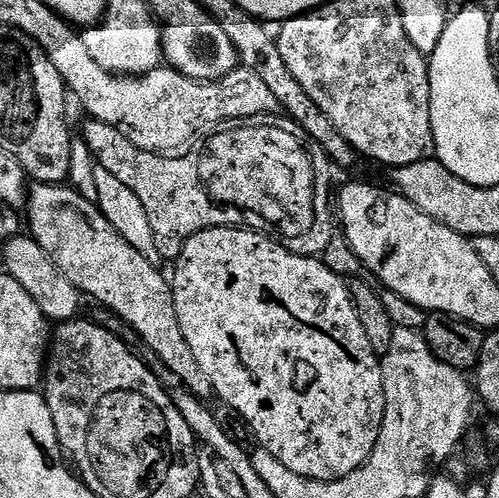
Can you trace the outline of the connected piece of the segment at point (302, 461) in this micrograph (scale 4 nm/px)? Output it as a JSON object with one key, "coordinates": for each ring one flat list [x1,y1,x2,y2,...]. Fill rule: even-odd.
{"coordinates":[[211,228,210,230,202,230,198,234,191,236,186,242,186,246,182,250,182,254,174,262,176,268,170,272,170,283,172,285,172,293,174,294,174,310,178,310,178,326,182,326,182,338,186,338,186,346,190,346,190,354,194,354,194,358,198,358,198,366,202,366,206,378,210,378,212,390,221,401,230,406,234,406,234,410,238,410,238,414,242,414,242,418,250,429,251,435,256,444,261,448,265,448,270,454,274,454,274,458,278,458,278,462,282,462,287,469,294,471,296,474,304,475,308,479,318,480,338,480,352,475,354,470,358,470,370,458,371,452,374,450,375,443,378,442,379,432,382,430,382,418,384,417,384,387,382,386,382,370,380,369,381,357,370,346,370,338,366,338,366,330,362,330,362,322,358,322,358,314,352,305,352,299,348,293,348,286,345,277,334,274,334,270,330,270,324,264,323,259,315,256,299,256,290,250,283,248,280,243,273,237,265,236,263,232,253,232,251,228]]}

